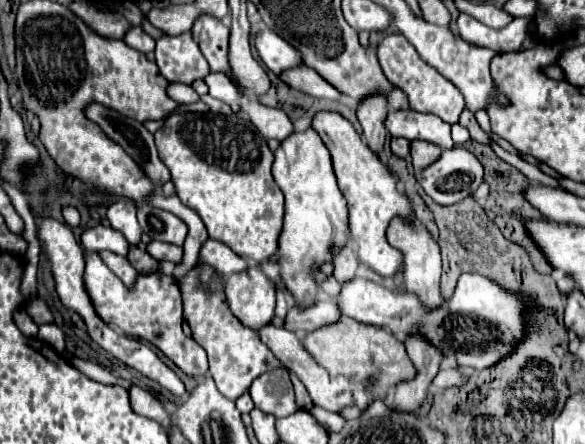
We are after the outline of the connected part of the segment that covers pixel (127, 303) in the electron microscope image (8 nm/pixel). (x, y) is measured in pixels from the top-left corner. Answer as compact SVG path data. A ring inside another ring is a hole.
M130 244L128 250L128 262L136 268L140 276L140 284L134 292L130 292L114 274L112 270L102 262L98 252L90 252L86 256L86 268L84 268L84 286L88 290L90 302L96 308L96 314L110 326L116 328L128 336L138 336L154 344L160 352L164 352L170 360L176 362L176 366L186 372L188 376L204 376L208 372L208 360L204 354L204 348L196 344L192 336L188 336L182 328L184 320L184 304L180 296L178 282L172 276L166 276L158 270L158 260L154 260L146 250L138 248L136 244Z

